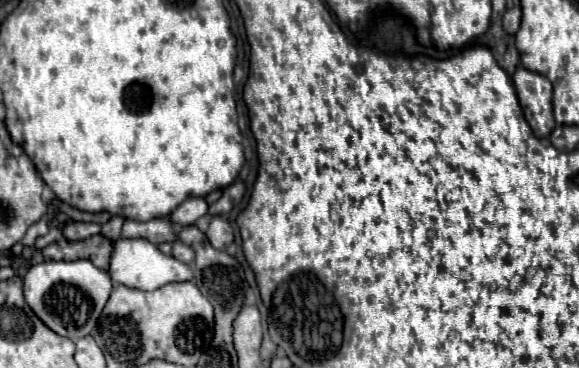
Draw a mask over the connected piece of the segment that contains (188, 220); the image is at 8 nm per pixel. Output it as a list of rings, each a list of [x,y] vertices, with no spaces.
[[[186,199],[172,215],[170,221],[174,225],[192,225],[196,223],[200,217],[204,217],[208,213],[208,203],[204,199]]]

